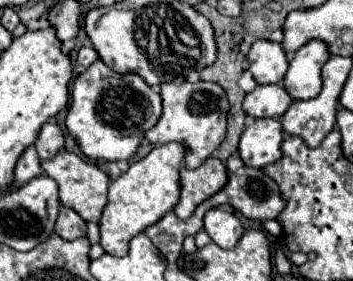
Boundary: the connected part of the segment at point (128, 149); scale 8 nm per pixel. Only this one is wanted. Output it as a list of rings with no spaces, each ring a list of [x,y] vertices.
[[[95,60],[73,84],[67,130],[83,154],[93,160],[129,160],[137,152],[145,132],[161,118],[161,110],[161,94],[139,74],[119,74],[105,66],[103,60]]]

